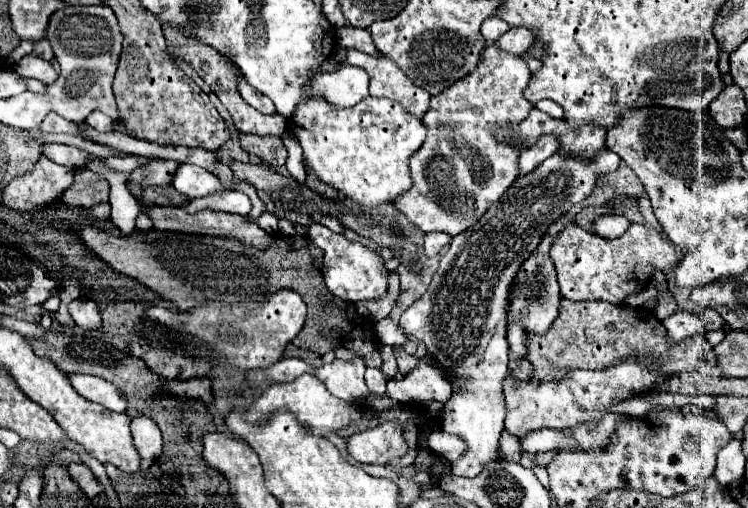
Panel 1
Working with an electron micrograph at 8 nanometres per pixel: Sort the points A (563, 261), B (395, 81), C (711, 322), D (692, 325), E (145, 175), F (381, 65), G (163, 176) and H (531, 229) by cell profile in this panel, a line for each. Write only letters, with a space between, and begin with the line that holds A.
A
B F
C
D
E G
H

